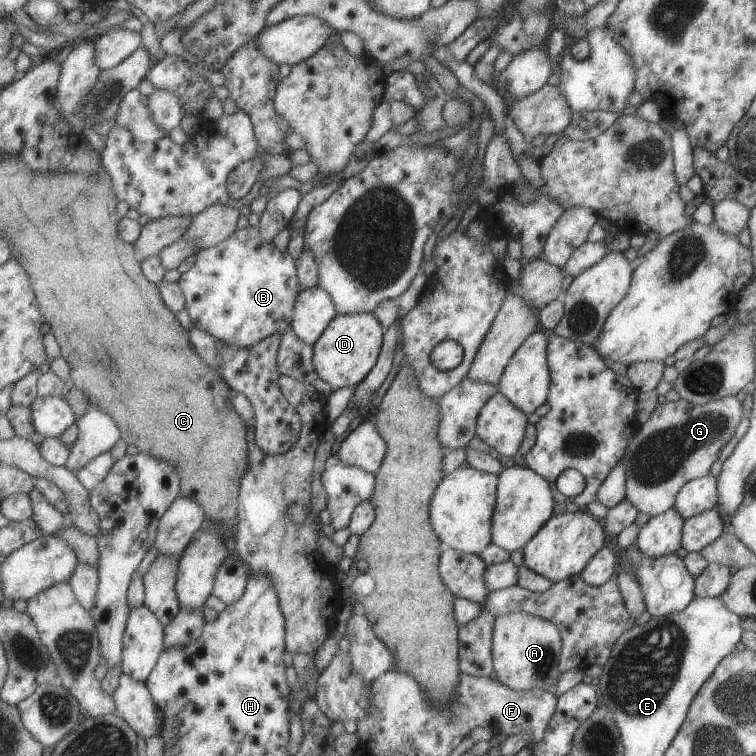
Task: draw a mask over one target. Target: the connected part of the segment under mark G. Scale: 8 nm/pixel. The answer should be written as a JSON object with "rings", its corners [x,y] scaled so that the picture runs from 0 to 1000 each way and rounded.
{"rings":[[[972,522],[931,536],[903,528],[872,533],[829,586],[824,603],[828,624],[825,659],[844,677],[860,684],[890,671],[893,655],[903,640],[939,627],[939,616],[970,577],[980,552],[980,533]]]}

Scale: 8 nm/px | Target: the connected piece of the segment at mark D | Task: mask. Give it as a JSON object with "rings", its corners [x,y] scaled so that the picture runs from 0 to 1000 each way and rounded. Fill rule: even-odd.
{"rings":[[[491,414],[447,415],[414,456],[415,483],[421,497],[431,503],[442,516],[454,513],[454,511],[470,512],[478,507],[495,487],[499,476],[501,458],[504,458],[504,433],[505,429]]]}

